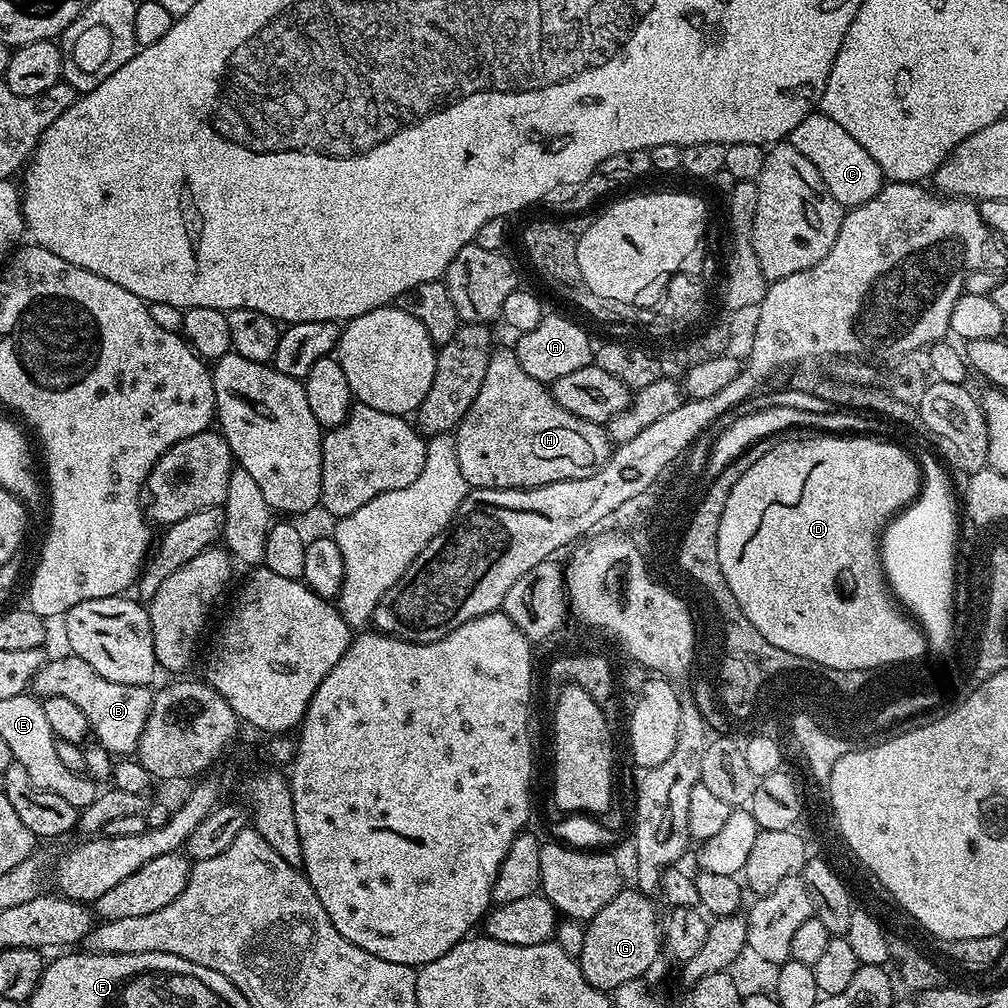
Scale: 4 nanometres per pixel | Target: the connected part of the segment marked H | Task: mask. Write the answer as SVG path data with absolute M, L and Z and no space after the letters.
M497 347L493 351L490 364L486 366L486 378L482 378L482 386L478 390L470 410L464 415L464 419L460 421L455 429L454 435L456 437L458 466L462 470L462 478L466 478L466 482L472 488L541 488L547 484L562 482L563 480L581 480L597 472L611 456L614 447L612 441L608 438L607 431L601 425L594 422L586 422L582 418L570 414L570 410L562 410L562 406L558 406L558 402L554 402L551 391L541 384L539 380L530 378L530 374L526 374L526 370L522 370L516 353L511 347Z

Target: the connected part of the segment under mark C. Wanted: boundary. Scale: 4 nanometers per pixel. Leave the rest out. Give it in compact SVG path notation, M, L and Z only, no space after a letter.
M819 110L812 111L798 122L798 126L794 126L790 142L798 154L814 162L818 174L822 174L822 182L826 182L826 190L830 190L830 194L834 194L836 201L845 209L851 210L870 202L870 198L877 196L886 183L878 162L874 162L874 158L870 158L870 154L866 154L866 150L862 150L862 146L858 146L858 142L854 142L854 138L850 138L838 122L834 122L834 118Z

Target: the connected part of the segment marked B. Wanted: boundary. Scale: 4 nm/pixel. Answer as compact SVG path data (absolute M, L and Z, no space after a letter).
M65 654L57 660L45 659L30 688L40 698L57 696L74 702L74 706L86 714L91 735L107 752L120 758L135 753L152 705L153 693L145 685L126 686L122 682L110 682L110 678L102 678L90 662L82 662L82 658Z

